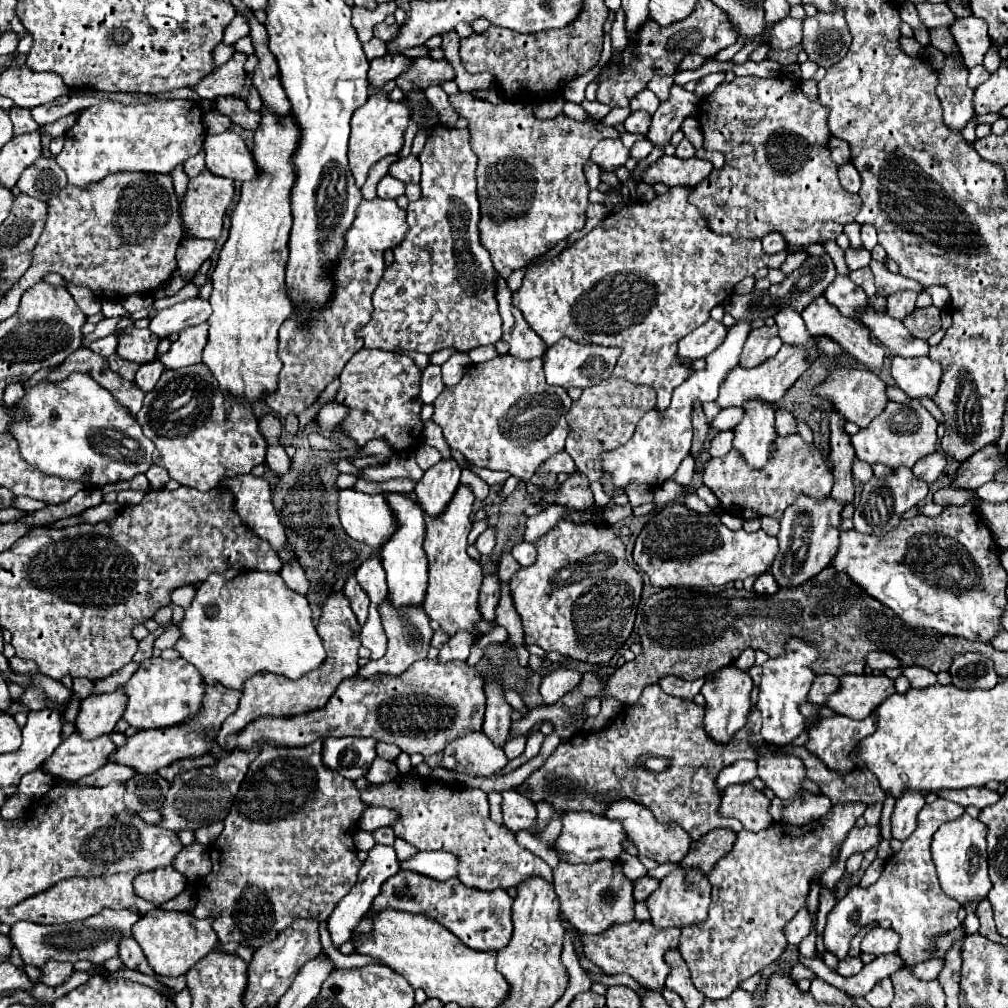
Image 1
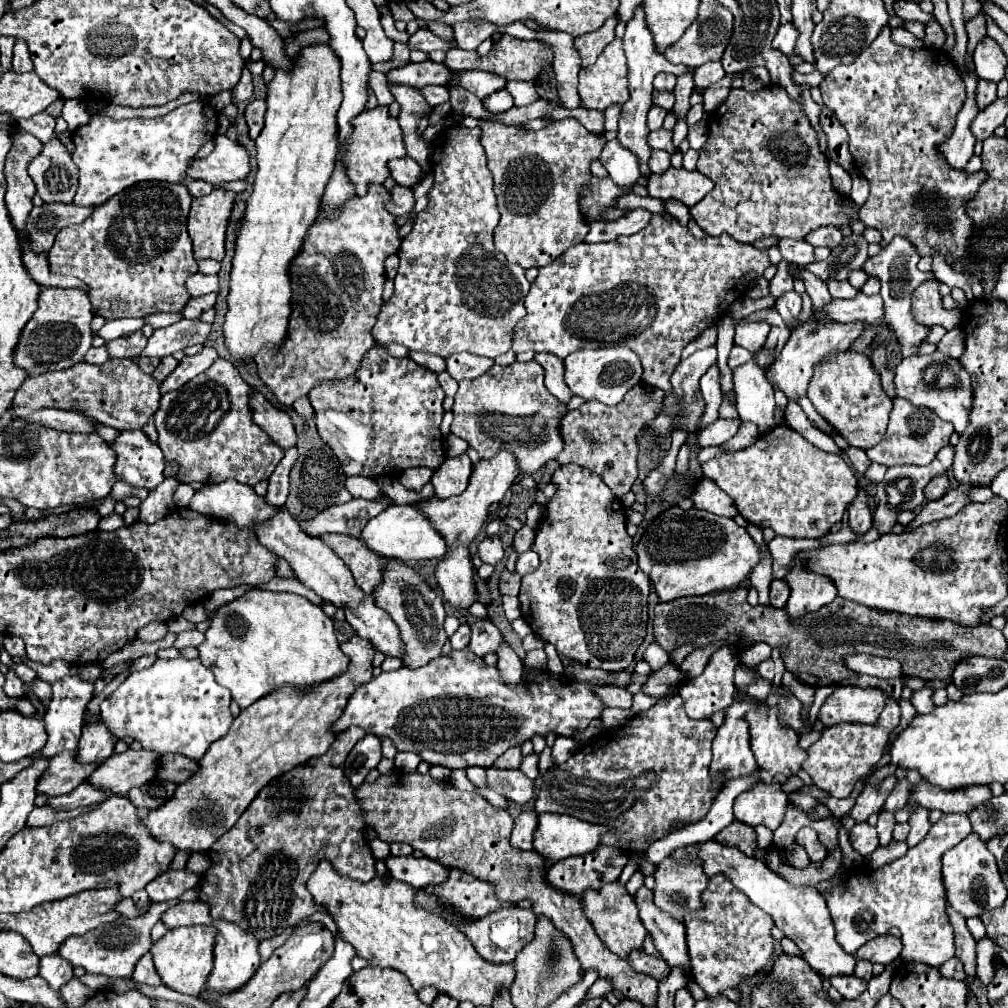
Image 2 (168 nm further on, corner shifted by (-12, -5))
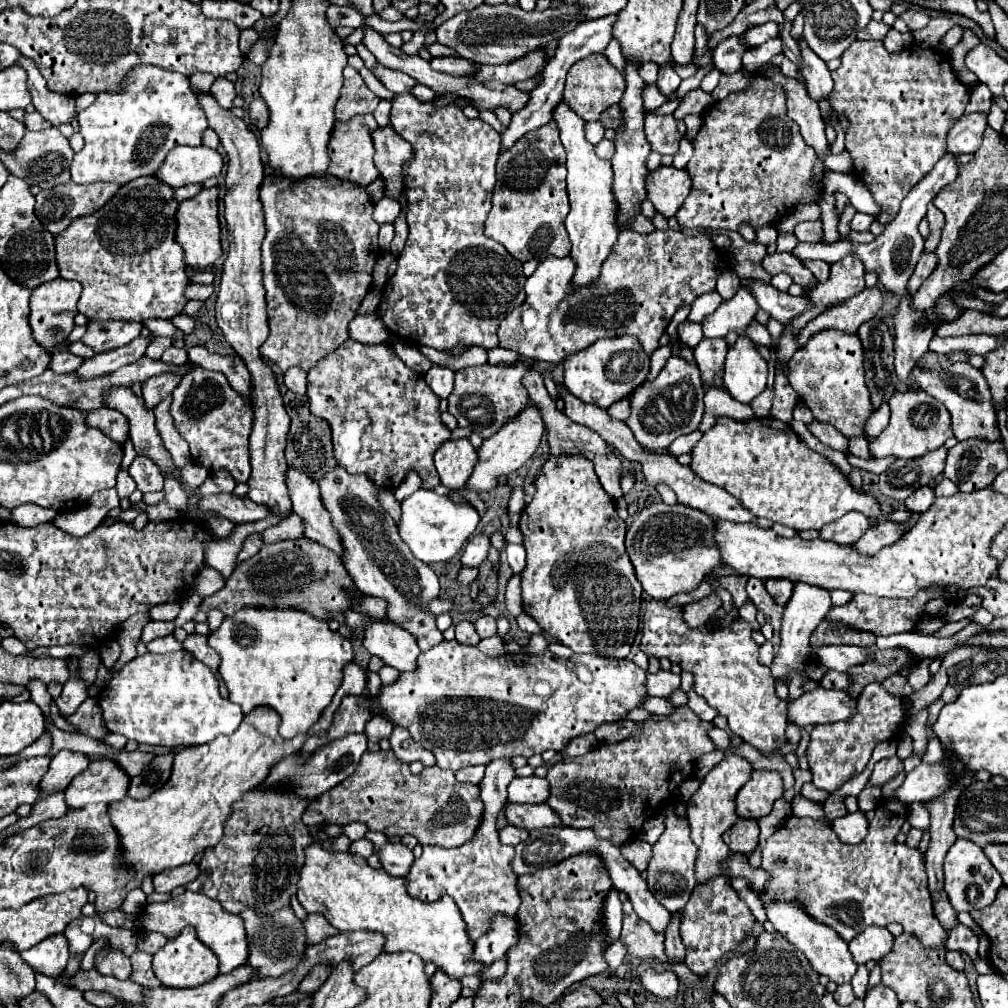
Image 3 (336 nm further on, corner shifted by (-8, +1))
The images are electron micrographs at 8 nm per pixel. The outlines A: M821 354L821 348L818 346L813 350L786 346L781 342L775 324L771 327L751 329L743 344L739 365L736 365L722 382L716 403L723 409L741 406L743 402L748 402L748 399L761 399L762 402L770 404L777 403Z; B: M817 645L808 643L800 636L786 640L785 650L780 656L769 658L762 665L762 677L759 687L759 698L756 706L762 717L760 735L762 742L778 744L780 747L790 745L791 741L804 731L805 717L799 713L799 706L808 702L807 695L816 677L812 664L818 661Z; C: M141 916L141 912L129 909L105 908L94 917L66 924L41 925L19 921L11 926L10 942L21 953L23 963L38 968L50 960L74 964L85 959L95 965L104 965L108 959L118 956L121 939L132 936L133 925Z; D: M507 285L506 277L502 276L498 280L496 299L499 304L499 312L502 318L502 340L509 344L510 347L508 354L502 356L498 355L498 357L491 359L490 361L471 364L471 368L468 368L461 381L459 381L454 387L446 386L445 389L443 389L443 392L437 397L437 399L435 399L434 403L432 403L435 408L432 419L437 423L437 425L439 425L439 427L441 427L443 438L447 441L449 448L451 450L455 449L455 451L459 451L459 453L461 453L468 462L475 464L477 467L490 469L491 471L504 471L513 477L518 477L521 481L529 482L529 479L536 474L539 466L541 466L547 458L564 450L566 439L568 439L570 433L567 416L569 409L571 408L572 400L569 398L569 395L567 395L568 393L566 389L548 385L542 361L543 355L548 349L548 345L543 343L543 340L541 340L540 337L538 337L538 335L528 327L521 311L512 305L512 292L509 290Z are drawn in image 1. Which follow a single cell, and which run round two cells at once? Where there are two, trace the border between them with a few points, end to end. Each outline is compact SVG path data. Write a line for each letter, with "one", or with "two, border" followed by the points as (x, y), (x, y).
A: two, border (784, 344), (770, 358), (755, 366), (744, 368), (738, 365)
B: one
C: one
D: two, border (507, 354), (521, 359), (541, 358)

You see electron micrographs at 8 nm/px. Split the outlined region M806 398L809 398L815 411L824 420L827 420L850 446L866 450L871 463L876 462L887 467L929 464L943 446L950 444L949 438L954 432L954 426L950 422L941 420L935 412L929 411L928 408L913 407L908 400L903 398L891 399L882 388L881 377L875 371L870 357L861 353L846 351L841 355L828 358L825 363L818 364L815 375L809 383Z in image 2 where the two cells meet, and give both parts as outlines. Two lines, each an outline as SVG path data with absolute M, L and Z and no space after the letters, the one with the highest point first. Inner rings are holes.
M850 351L818 364L806 398L813 403L815 411L835 428L838 435L847 440L850 446L862 450L881 442L893 410L893 399L882 388L881 377L875 371L870 357Z
M895 397L883 439L879 444L866 450L871 463L883 464L887 467L898 465L929 464L943 446L950 444L949 438L954 432L954 426L946 420L941 420L928 408L913 407L908 400Z

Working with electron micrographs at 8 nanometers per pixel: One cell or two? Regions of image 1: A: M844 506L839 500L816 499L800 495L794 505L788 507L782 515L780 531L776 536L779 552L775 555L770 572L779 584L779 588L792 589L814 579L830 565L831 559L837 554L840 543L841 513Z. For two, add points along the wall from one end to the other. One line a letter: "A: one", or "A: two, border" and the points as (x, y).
A: one

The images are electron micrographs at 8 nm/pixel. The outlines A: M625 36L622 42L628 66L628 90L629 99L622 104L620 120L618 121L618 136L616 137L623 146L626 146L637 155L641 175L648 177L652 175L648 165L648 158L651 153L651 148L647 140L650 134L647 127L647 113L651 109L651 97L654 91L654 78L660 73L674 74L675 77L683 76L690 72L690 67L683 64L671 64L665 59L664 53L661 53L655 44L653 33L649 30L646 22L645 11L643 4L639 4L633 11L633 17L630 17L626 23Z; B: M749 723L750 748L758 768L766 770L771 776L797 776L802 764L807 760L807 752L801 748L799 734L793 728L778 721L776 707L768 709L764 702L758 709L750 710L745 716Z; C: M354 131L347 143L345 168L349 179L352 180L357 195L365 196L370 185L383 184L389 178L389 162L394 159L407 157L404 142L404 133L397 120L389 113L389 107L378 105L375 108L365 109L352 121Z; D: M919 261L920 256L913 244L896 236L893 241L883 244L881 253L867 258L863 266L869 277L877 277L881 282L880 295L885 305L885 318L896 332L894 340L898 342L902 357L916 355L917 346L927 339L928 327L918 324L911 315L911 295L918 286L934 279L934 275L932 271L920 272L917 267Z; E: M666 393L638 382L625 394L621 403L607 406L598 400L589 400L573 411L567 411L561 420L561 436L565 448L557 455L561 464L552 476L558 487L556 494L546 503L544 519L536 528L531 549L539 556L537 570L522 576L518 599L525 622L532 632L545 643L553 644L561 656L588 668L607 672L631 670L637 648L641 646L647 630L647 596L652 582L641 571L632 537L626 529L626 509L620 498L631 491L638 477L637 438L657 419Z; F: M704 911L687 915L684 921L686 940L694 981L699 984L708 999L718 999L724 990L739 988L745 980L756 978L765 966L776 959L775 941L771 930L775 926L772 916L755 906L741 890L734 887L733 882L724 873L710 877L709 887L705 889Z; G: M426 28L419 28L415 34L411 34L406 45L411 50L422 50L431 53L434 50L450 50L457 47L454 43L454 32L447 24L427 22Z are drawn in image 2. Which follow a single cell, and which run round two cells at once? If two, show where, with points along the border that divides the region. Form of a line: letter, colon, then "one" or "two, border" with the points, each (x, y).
A: one
B: one
C: one
D: one
E: two, border (561, 465), (565, 462), (578, 463), (582, 467), (594, 471), (619, 499)
F: one
G: two, border (426, 28), (442, 39), (450, 41)

